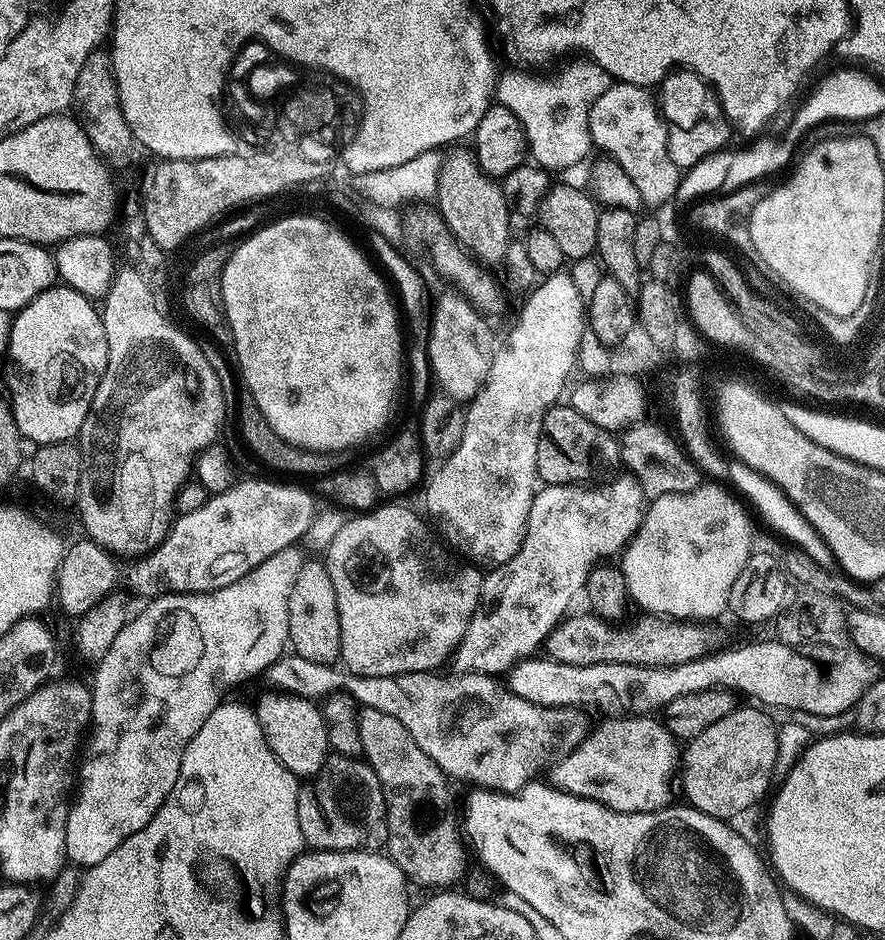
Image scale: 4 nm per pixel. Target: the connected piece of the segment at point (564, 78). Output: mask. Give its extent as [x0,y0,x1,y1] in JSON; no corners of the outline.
[495,62,614,170]

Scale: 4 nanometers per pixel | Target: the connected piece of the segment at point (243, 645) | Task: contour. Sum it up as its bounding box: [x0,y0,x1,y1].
[64,546,306,866]

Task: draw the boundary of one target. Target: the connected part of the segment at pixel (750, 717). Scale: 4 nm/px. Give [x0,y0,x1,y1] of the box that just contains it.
[678,706,778,821]

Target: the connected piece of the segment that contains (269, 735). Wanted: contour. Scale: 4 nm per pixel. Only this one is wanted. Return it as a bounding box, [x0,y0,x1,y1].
[254,695,330,778]

